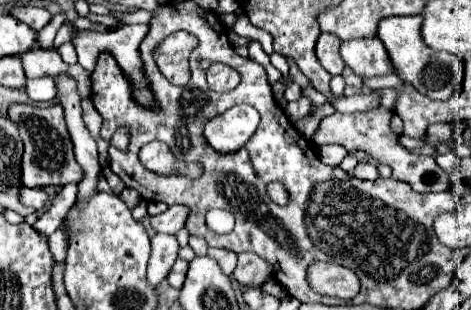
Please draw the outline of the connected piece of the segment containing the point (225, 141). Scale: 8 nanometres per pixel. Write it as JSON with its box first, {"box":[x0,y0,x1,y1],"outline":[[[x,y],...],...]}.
{"box":[206,105,260,153],"outline":[[[234,105],[226,113],[210,119],[206,123],[206,139],[218,153],[234,153],[240,149],[256,131],[260,117],[250,105]]]}

